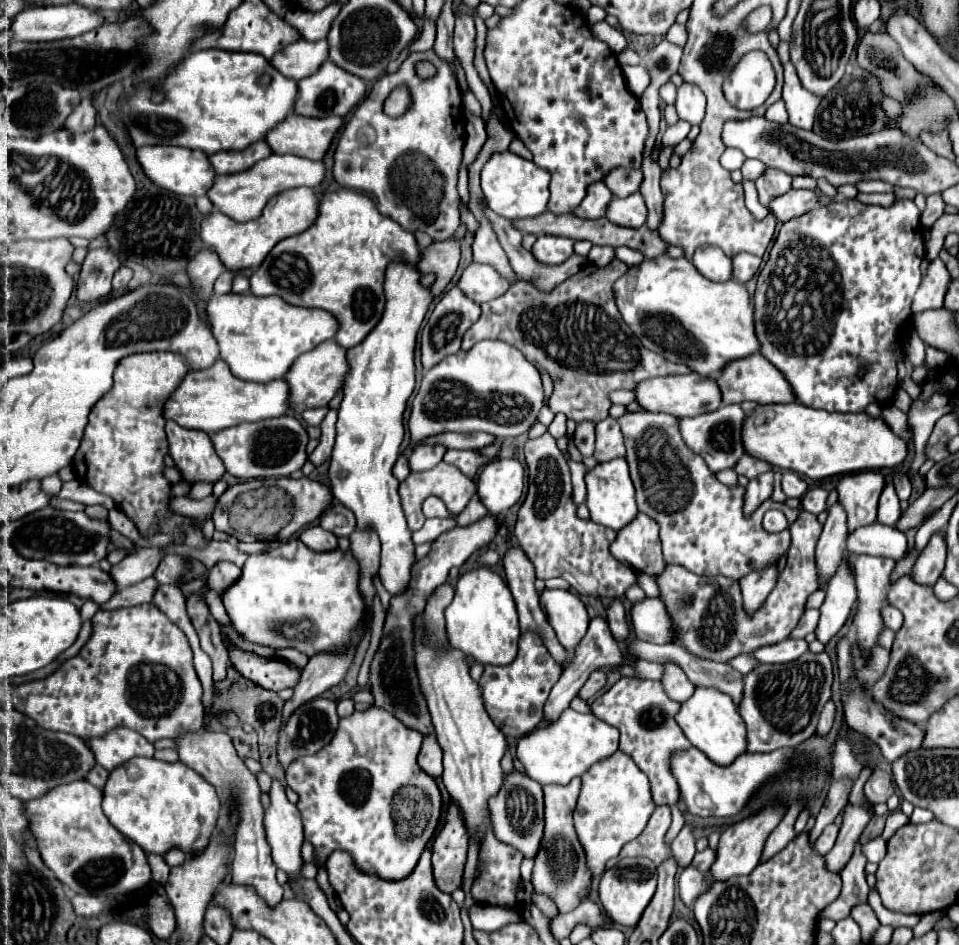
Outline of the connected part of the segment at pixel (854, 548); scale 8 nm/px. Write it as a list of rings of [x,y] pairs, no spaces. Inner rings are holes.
[[[879,522],[851,532],[847,538],[847,550],[851,550],[853,554],[883,556],[895,562],[903,560],[909,554],[905,534],[895,530],[893,526],[883,526]]]

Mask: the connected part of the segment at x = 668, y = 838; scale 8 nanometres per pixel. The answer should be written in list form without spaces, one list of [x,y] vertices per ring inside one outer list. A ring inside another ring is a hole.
[[[677,804],[669,805],[669,807],[671,808],[672,823],[665,836],[665,842],[668,846],[671,845],[672,841],[676,838],[685,824],[684,817],[681,812],[679,812]]]

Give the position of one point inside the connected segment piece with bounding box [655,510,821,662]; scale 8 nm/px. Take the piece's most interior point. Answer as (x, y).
(708, 612)

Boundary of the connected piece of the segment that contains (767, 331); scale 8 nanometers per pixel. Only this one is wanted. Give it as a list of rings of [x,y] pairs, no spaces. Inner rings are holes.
[[[897,198],[893,202],[893,206],[889,206],[889,208],[861,204],[859,200],[843,200],[843,202],[839,202],[839,214],[831,214],[831,210],[827,206],[821,206],[821,208],[809,210],[803,216],[791,218],[781,226],[775,246],[769,252],[769,260],[757,278],[757,290],[753,296],[755,328],[757,328],[757,334],[761,340],[761,354],[769,362],[773,362],[773,366],[777,370],[783,372],[783,376],[793,386],[797,402],[811,406],[811,408],[823,408],[827,412],[863,412],[865,406],[871,402],[889,406],[889,402],[893,400],[895,376],[897,376],[897,364],[895,364],[895,358],[891,352],[891,344],[899,336],[899,332],[903,332],[903,328],[911,316],[909,306],[911,306],[911,298],[921,282],[919,266],[921,266],[923,258],[925,258],[925,244],[923,244],[923,228],[919,226],[919,210],[913,204],[913,200],[907,200],[907,198]],[[865,364],[867,364],[869,372],[865,372],[865,376],[859,376],[859,368],[863,368]]]

